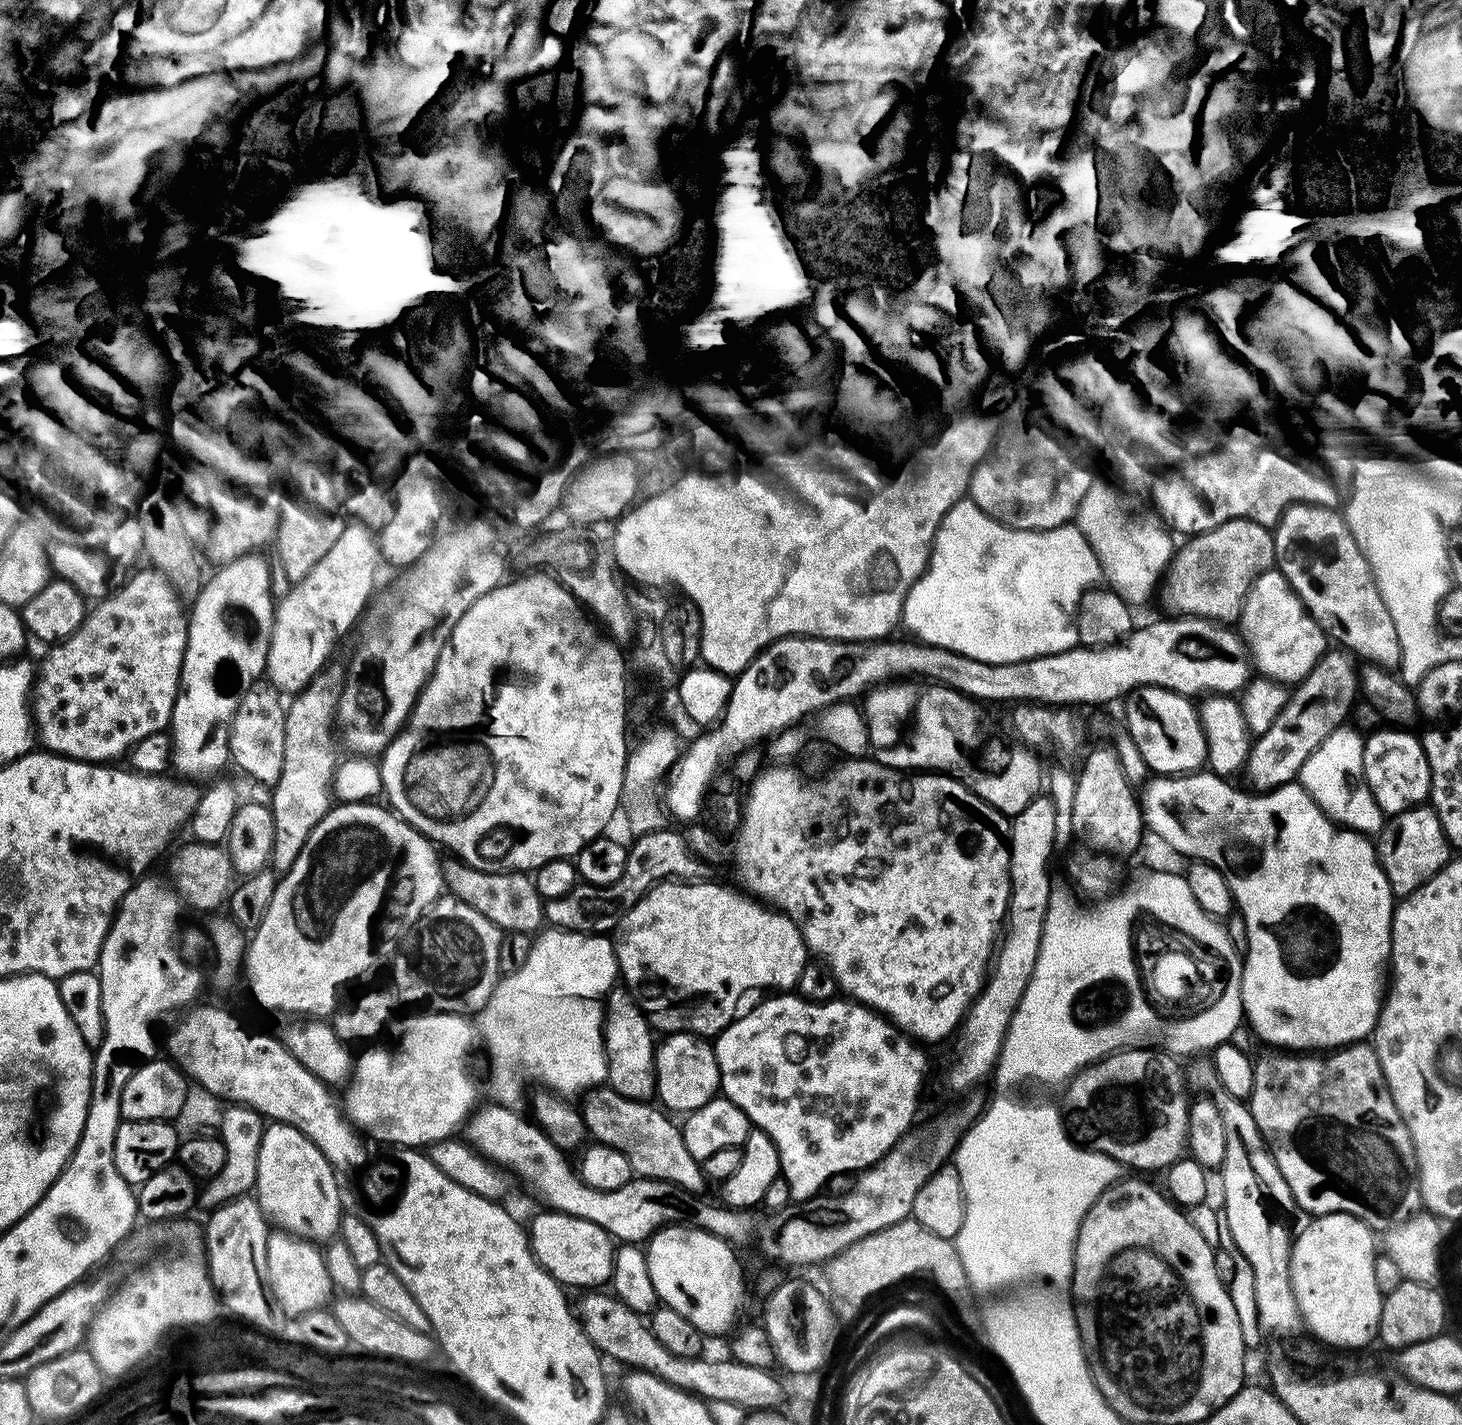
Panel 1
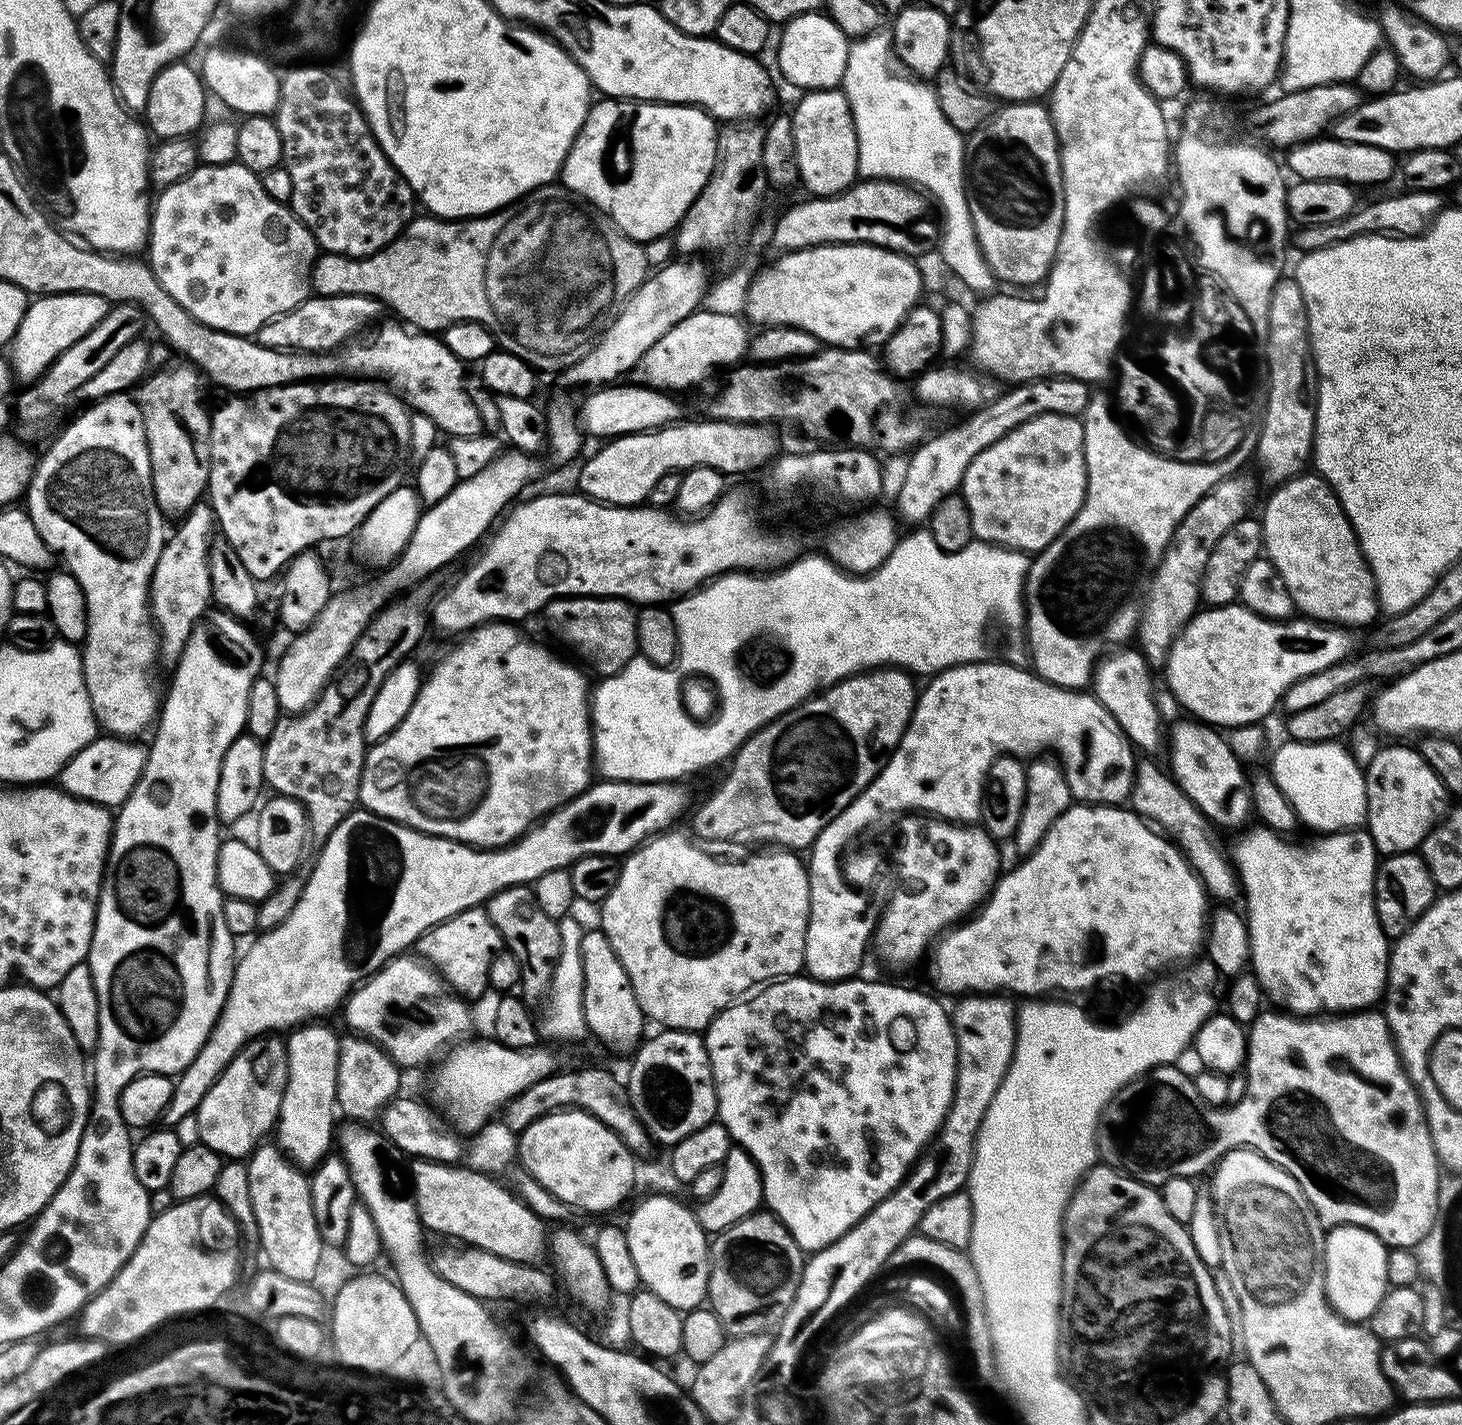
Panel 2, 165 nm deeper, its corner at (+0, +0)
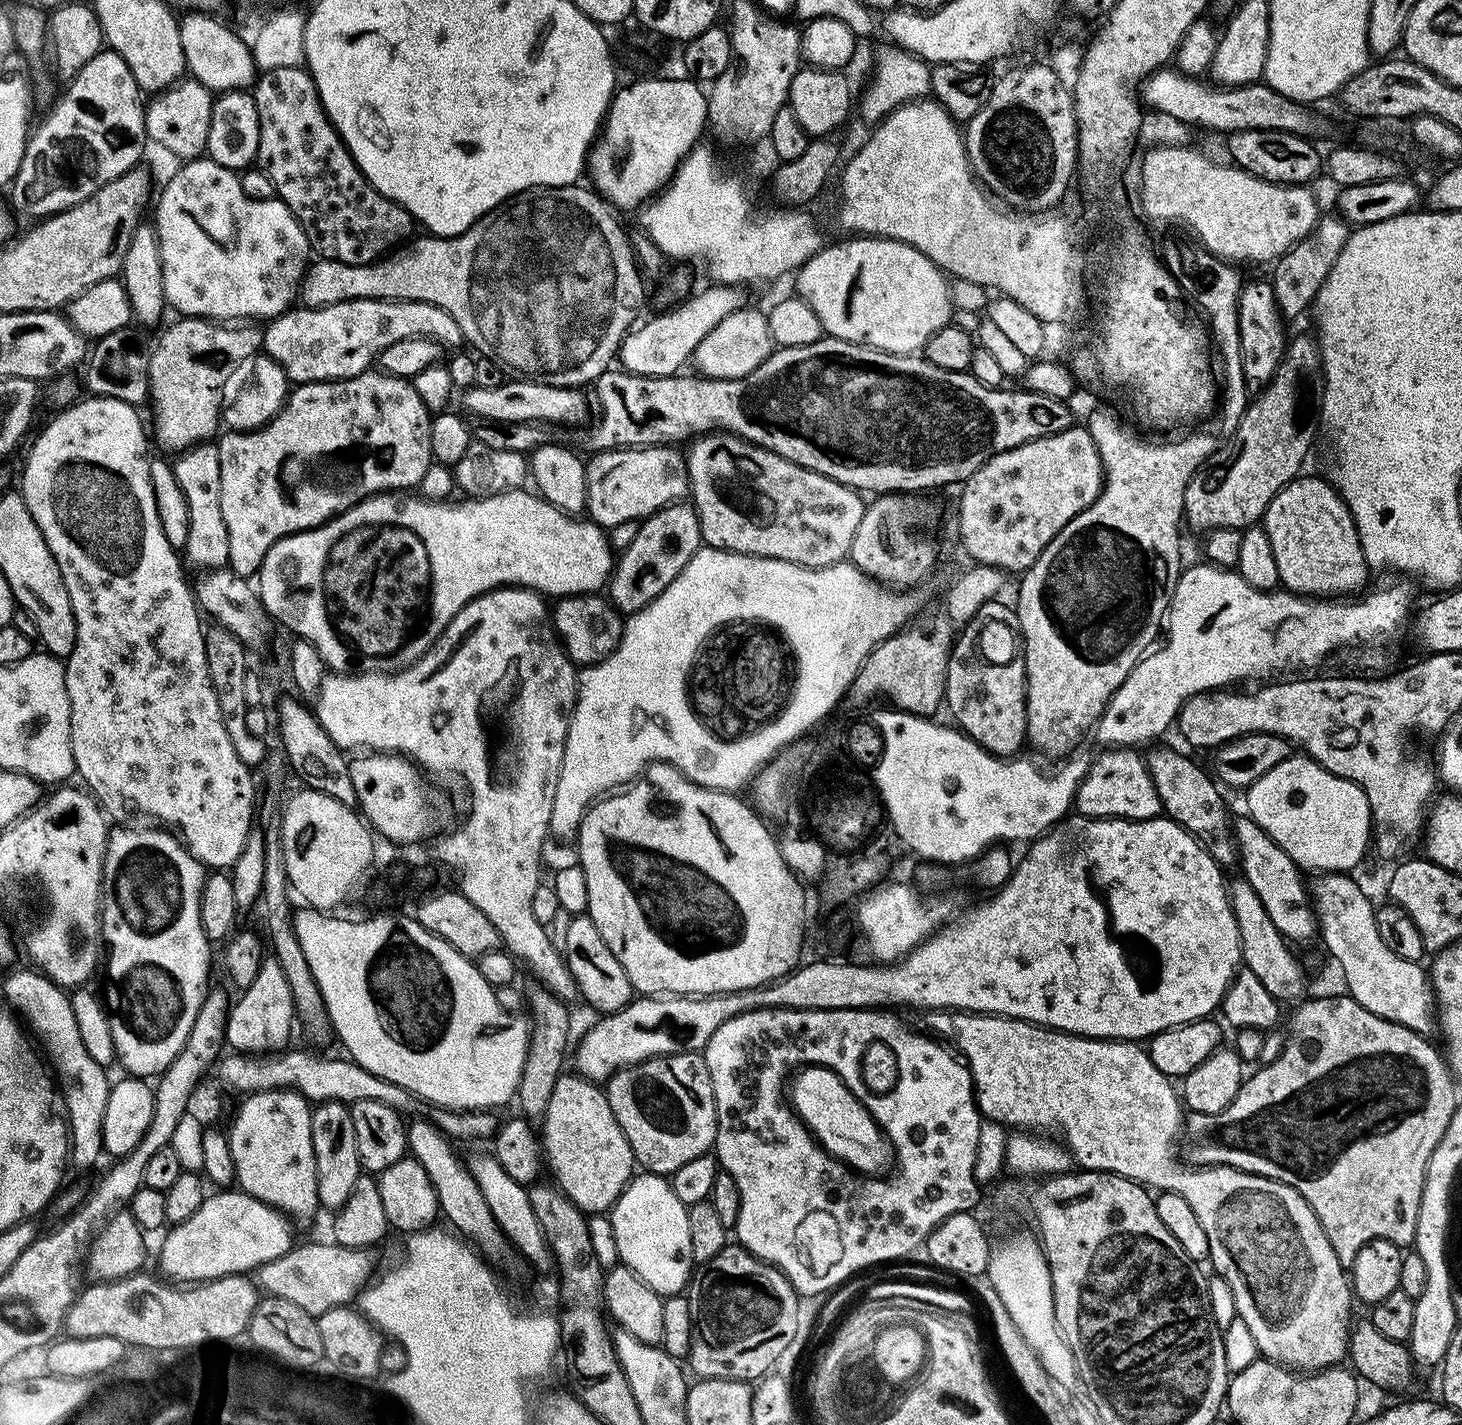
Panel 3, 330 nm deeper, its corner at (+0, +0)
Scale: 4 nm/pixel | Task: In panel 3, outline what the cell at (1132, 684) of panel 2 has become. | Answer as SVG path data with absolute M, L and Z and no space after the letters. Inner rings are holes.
M1156 748L1147 753L1146 763L1148 773L1158 790L1161 809L1167 819L1176 821L1192 833L1195 840L1215 858L1217 864L1235 865L1238 860L1236 851L1236 837L1234 835L1234 816L1228 813L1224 805L1224 796L1219 792L1217 781L1198 768L1194 761L1187 760L1180 752L1172 748ZM1217 788L1217 789L1216 789Z

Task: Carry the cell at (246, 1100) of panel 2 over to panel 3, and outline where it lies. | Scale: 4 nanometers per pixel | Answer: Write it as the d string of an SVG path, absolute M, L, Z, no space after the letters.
M274 958L261 959L260 969L248 981L240 997L235 997L230 1008L226 1025L226 1040L234 1046L237 1053L263 1054L279 1053L289 1047L288 1039L292 1036L292 1020L297 1019L296 1003L286 982L282 966Z

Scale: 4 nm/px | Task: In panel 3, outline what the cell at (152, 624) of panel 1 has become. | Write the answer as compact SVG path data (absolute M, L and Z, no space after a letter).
M212 442L193 444L175 457L176 465L172 476L188 503L188 556L203 570L220 570L227 565L230 554L230 538L226 530L226 518L222 518L222 474L226 471L225 461L220 461L220 452Z

